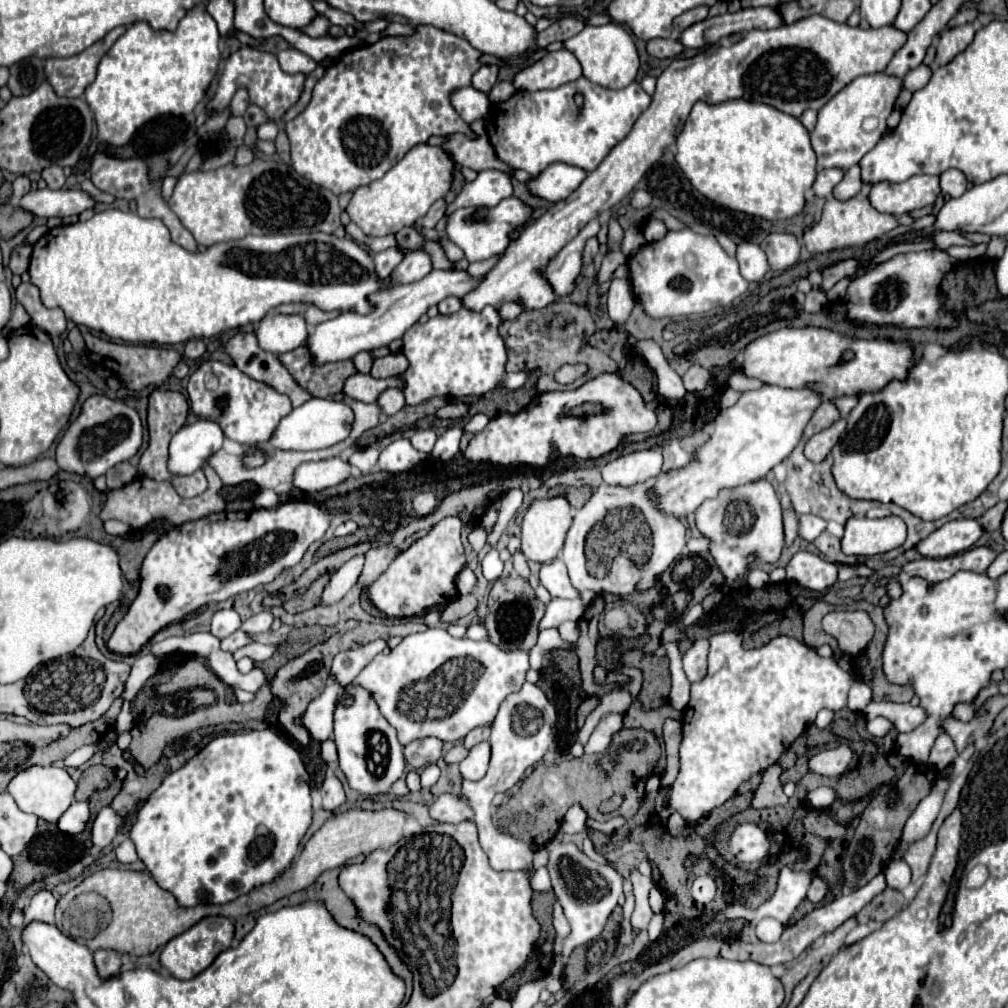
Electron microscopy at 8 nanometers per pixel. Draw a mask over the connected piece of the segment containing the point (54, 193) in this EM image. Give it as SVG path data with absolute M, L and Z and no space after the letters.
M31 190L27 192L19 206L35 216L43 216L43 218L63 218L63 216L73 216L73 214L81 214L87 208L93 208L93 198L83 192L83 190Z

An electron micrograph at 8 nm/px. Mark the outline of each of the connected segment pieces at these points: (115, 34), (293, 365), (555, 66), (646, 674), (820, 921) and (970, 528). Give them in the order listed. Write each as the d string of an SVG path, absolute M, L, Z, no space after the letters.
M123 26L113 28L105 38L91 44L87 50L69 58L47 58L45 76L53 86L57 96L79 98L85 88L95 80L97 64L103 54L115 44L115 40L125 32Z
M299 346L297 350L279 354L281 364L289 370L289 374L317 398L333 398L341 394L343 384L349 376L357 374L353 360L343 360L335 364L315 364L307 346Z
M569 50L549 52L529 68L515 74L513 86L517 90L547 90L559 88L581 76L581 64Z
M631 650L623 654L621 664L637 664L643 672L643 688L639 692L639 702L647 704L647 696L663 696L671 690L671 676L669 676L669 660L657 658L655 654L645 654L641 650Z
M879 872L879 876L875 876L873 880L869 880L863 888L857 888L853 894L849 896L841 896L837 900L833 900L831 904L825 904L821 908L815 908L813 912L805 914L799 922L795 922L793 926L785 928L781 938L773 944L765 944L765 942L757 942L757 944L745 944L745 942L739 942L739 940L733 940L733 942L725 942L721 946L721 956L727 958L727 960L753 960L753 962L759 962L759 964L765 964L765 966L775 966L775 964L785 964L785 962L791 962L795 960L803 950L807 950L817 938L833 932L839 924L843 924L849 916L857 914L865 904L869 904L877 894L881 894L883 890L887 888L885 884L885 874Z
M963 518L943 524L939 530L929 534L917 544L917 550L927 558L947 558L969 550L983 536L983 526L979 520Z

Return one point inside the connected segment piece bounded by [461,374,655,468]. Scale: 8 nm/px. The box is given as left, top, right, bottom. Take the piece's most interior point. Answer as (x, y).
(527, 438)

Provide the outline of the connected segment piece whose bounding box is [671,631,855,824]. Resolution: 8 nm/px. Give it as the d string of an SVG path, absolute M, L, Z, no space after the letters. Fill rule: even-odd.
M738 631L711 636L709 670L703 680L691 684L691 694L707 694L705 698L717 706L713 708L717 710L717 716L715 712L713 716L683 716L681 772L673 784L671 808L675 808L689 824L705 818L713 808L727 802L753 774L773 766L793 740L801 736L809 724L813 724L821 708L841 710L847 704L847 692L853 680L855 676L847 674L835 658L821 658L813 648L789 636L777 636L769 644L755 650L744 650L742 634ZM823 680L827 680L827 684L835 684L835 688L823 688Z

